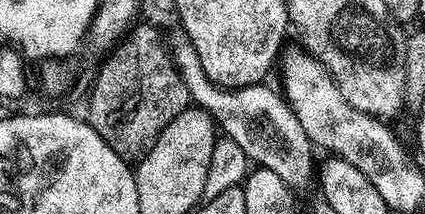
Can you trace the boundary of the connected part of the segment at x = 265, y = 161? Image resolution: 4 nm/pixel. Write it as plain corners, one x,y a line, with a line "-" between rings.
176,29
172,39
170,35
170,50
176,71
186,85
189,100
207,111
219,130
236,142
253,164
273,170
293,189
299,189
311,179
315,146
287,99
275,86
272,88
265,82
235,89
218,86
206,77
202,61
198,58
198,49
194,49
194,41
190,41
183,29

